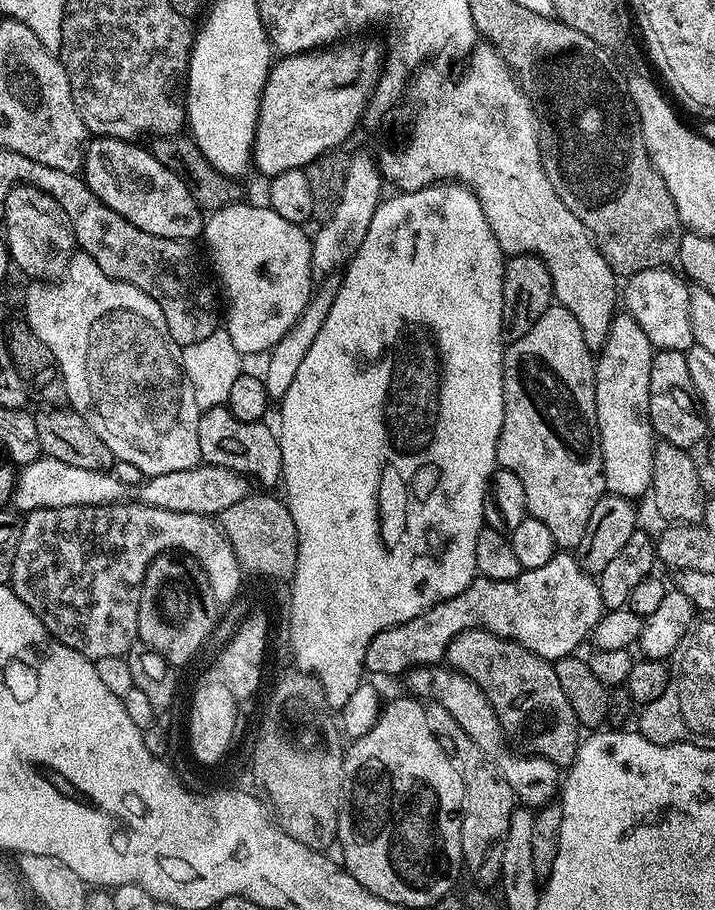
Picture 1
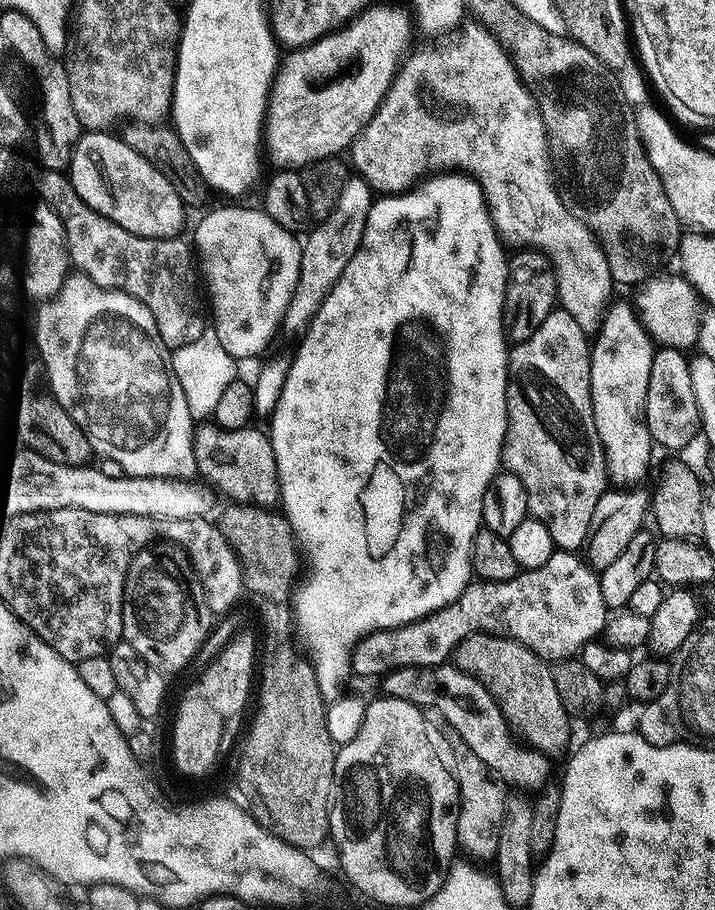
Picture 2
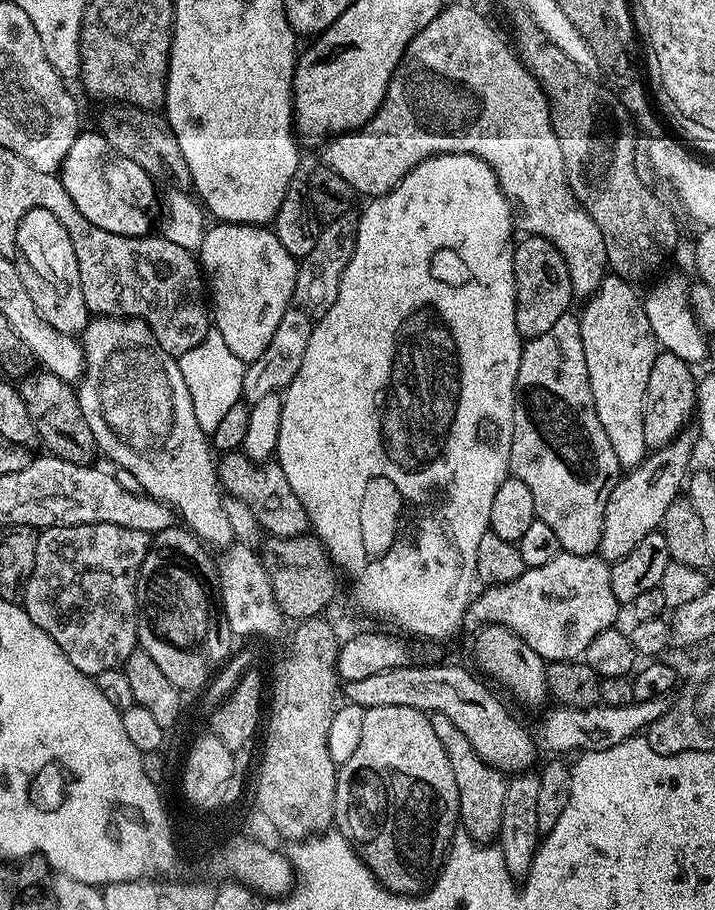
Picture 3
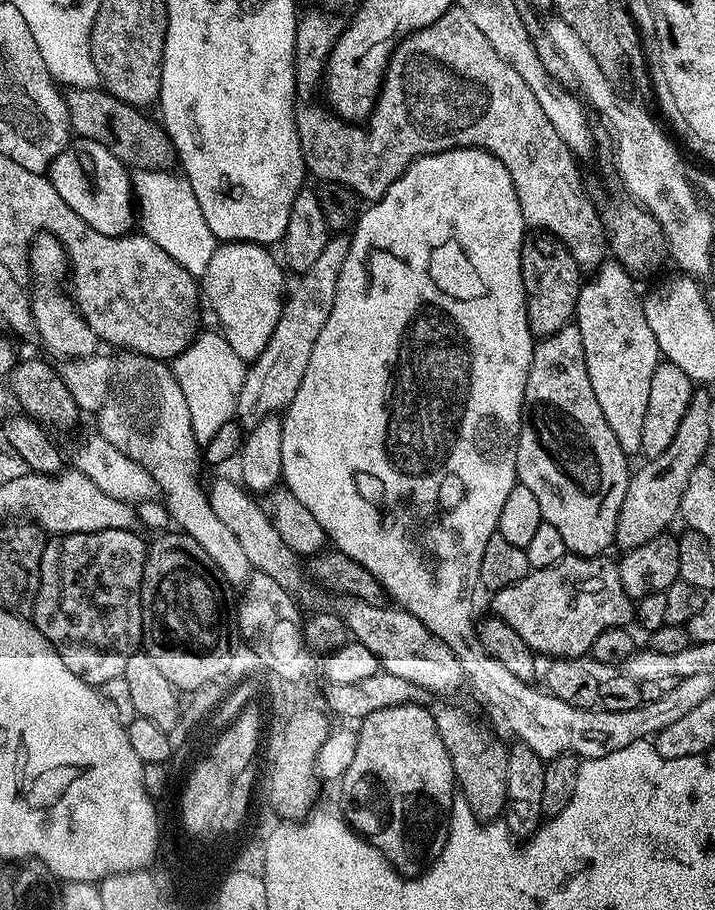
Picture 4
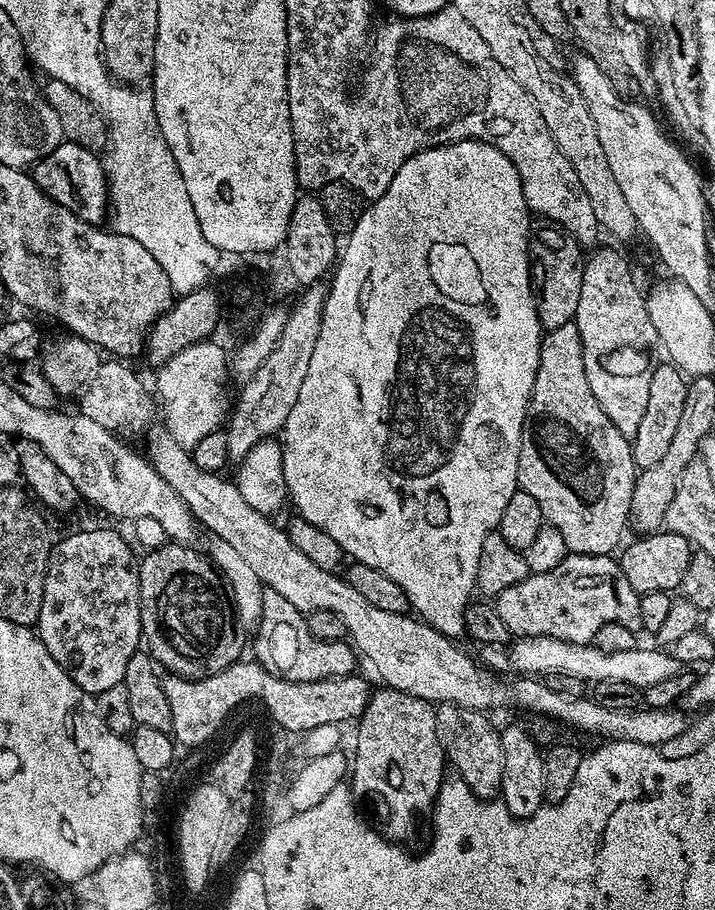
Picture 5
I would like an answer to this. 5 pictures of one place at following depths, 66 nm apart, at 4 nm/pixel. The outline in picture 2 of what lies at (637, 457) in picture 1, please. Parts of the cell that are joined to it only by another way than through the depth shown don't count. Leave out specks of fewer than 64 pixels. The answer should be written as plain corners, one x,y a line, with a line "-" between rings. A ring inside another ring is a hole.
631,303
608,305
590,344
590,390
594,426
602,438
608,478
616,486
636,486
652,464
652,435
646,426
646,386
650,386
650,362
654,341
644,329
640,313

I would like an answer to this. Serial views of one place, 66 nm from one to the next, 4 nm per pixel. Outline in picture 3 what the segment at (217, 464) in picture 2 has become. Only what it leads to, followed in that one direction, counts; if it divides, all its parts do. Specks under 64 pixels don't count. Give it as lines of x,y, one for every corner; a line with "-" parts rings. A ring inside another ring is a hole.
240,450
229,452
219,461
218,479
231,499
241,500
250,506
254,518
269,537
295,538
309,531
306,510
302,502
298,502
298,494
294,494
290,482
286,482
286,474
282,474
279,463
257,462

